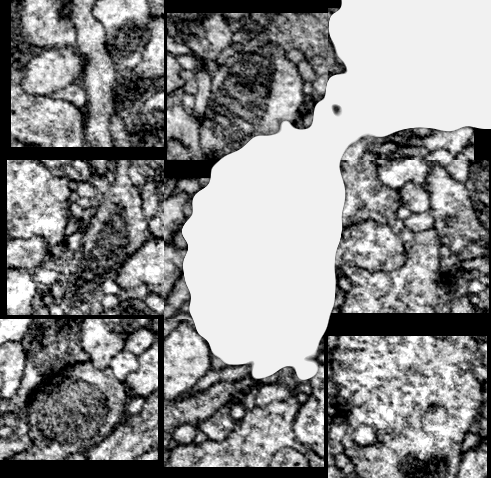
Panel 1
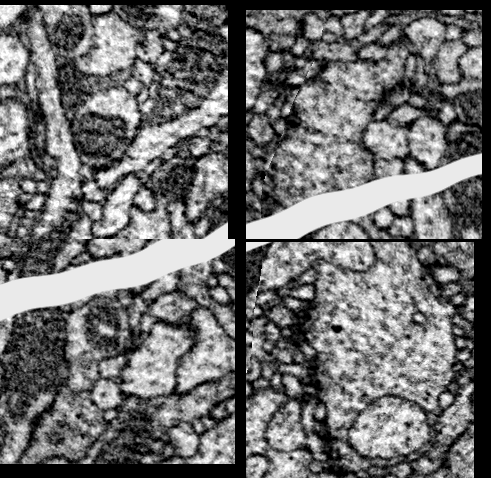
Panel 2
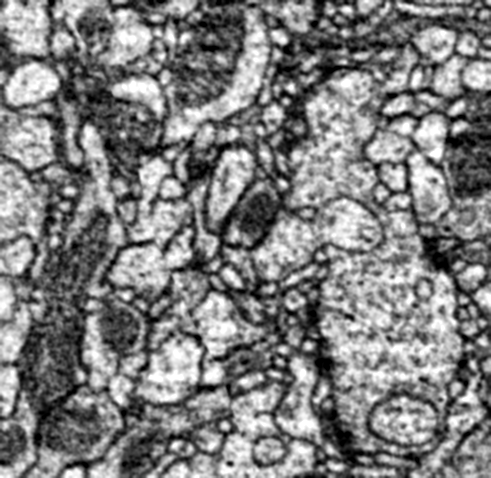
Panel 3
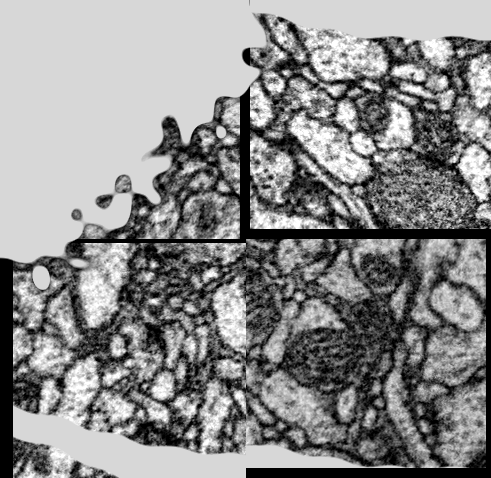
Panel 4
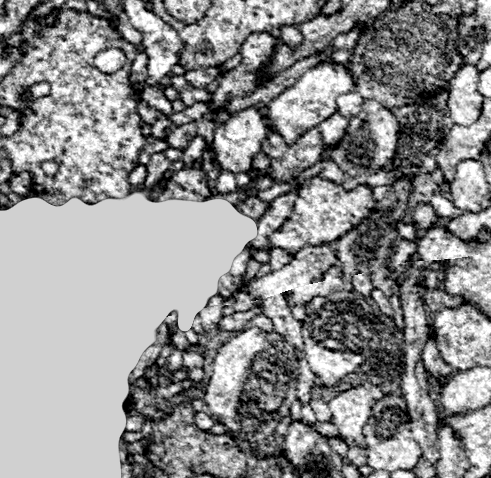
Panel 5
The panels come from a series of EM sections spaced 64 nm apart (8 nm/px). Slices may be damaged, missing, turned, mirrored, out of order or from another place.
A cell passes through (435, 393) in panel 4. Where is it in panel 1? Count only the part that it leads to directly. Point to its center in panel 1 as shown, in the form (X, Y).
(79, 170)

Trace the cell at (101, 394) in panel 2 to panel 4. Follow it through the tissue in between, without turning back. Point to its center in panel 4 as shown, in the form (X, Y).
(363, 144)

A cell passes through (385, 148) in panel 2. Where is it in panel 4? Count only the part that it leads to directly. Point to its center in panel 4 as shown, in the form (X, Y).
(118, 410)

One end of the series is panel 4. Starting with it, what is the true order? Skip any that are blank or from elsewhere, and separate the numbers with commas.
4, 5, 1, 3, 2

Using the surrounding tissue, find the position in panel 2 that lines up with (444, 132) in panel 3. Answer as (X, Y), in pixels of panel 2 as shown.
(438, 130)

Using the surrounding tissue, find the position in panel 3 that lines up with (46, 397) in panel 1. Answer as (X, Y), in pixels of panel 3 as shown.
(41, 419)

